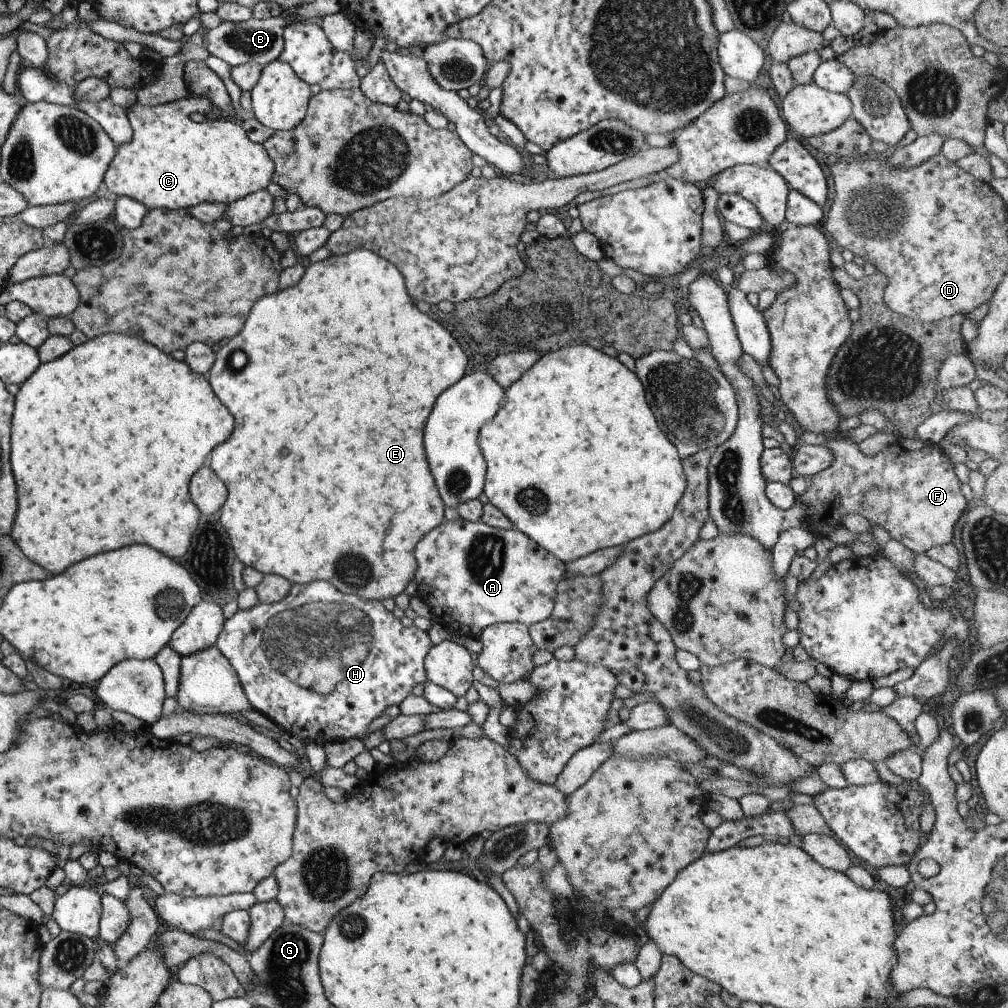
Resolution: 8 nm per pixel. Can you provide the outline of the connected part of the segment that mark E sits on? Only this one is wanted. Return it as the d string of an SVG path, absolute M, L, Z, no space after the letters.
M355 249L344 255L331 255L325 260L309 263L295 288L289 287L258 298L239 334L217 350L206 373L212 391L235 420L231 436L211 450L207 465L219 476L227 491L217 517L230 538L237 560L262 575L285 577L291 584L327 580L340 593L357 595L362 599L393 599L403 591L414 577L416 560L413 547L417 540L444 520L445 506L434 478L429 474L423 452L423 424L435 398L465 374L465 366L467 356L453 336L433 317L427 318L415 307L415 302L407 294L403 275L388 260L367 249Z

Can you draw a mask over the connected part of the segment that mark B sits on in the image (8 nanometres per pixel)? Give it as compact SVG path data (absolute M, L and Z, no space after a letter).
M277 14L266 19L254 19L251 16L246 21L221 21L217 27L204 31L203 46L205 45L209 55L223 60L230 67L247 63L255 63L262 67L281 54L284 43L282 30L285 24L283 22L285 20Z

